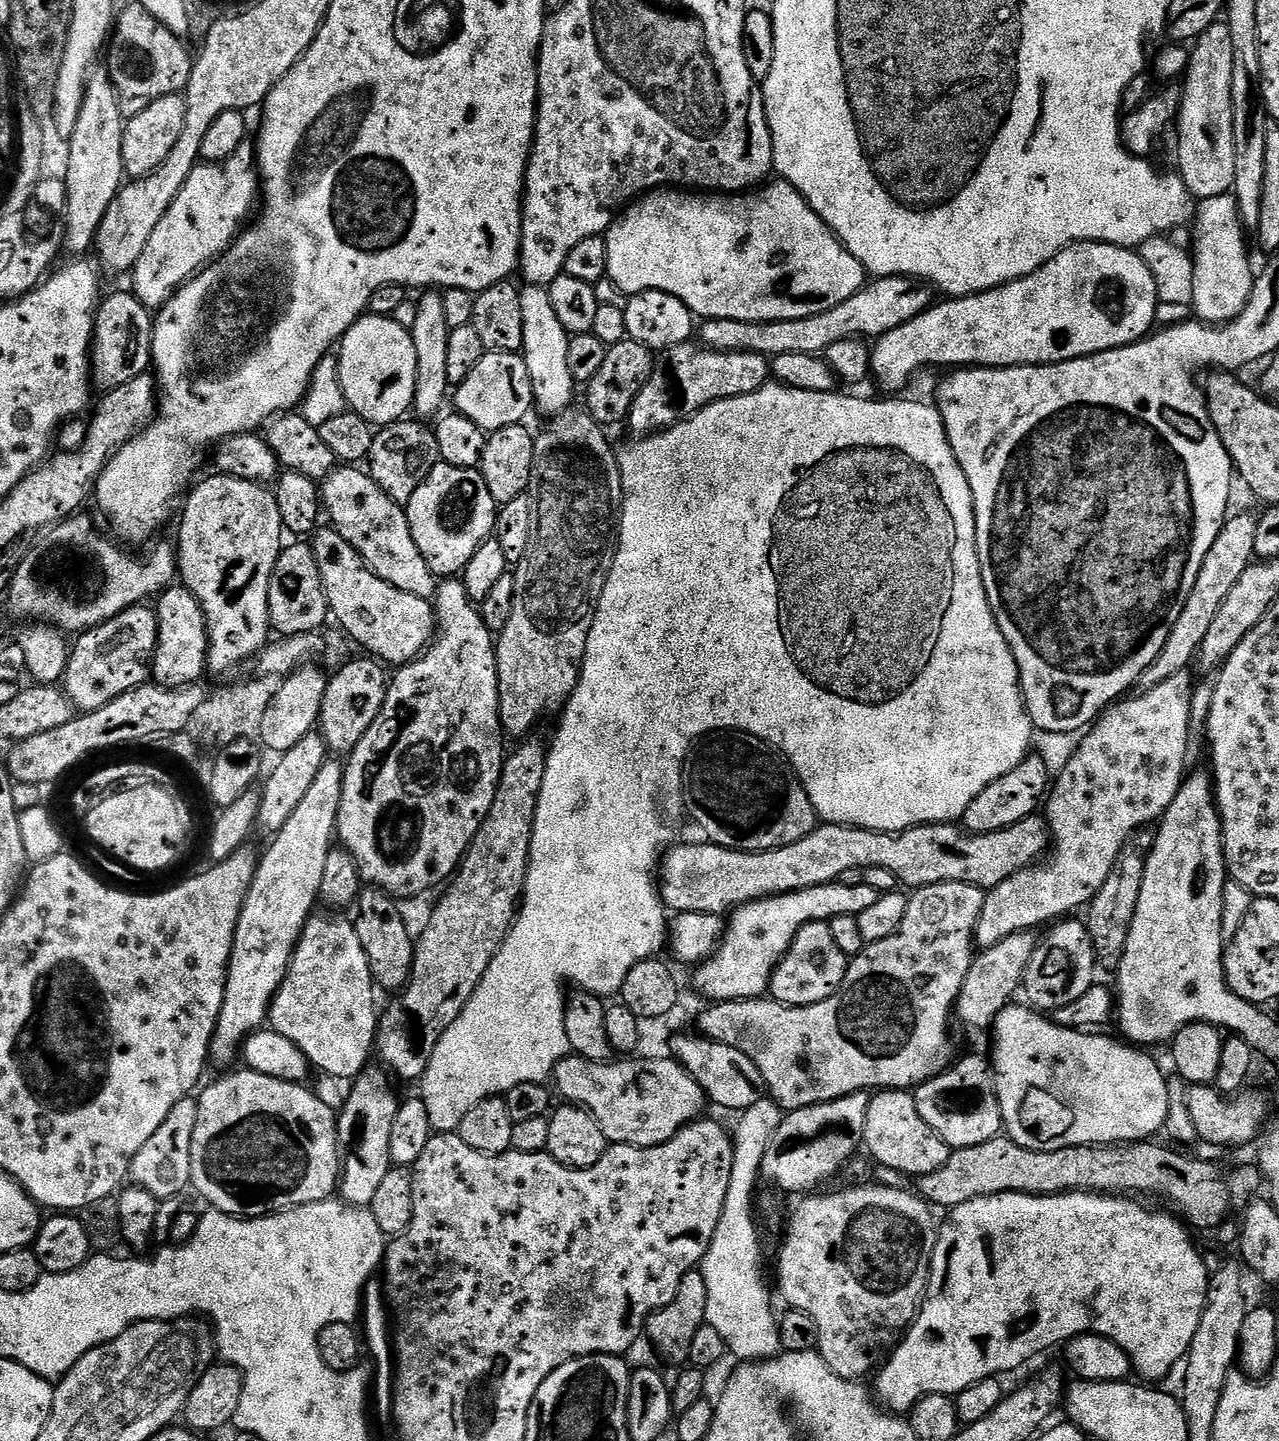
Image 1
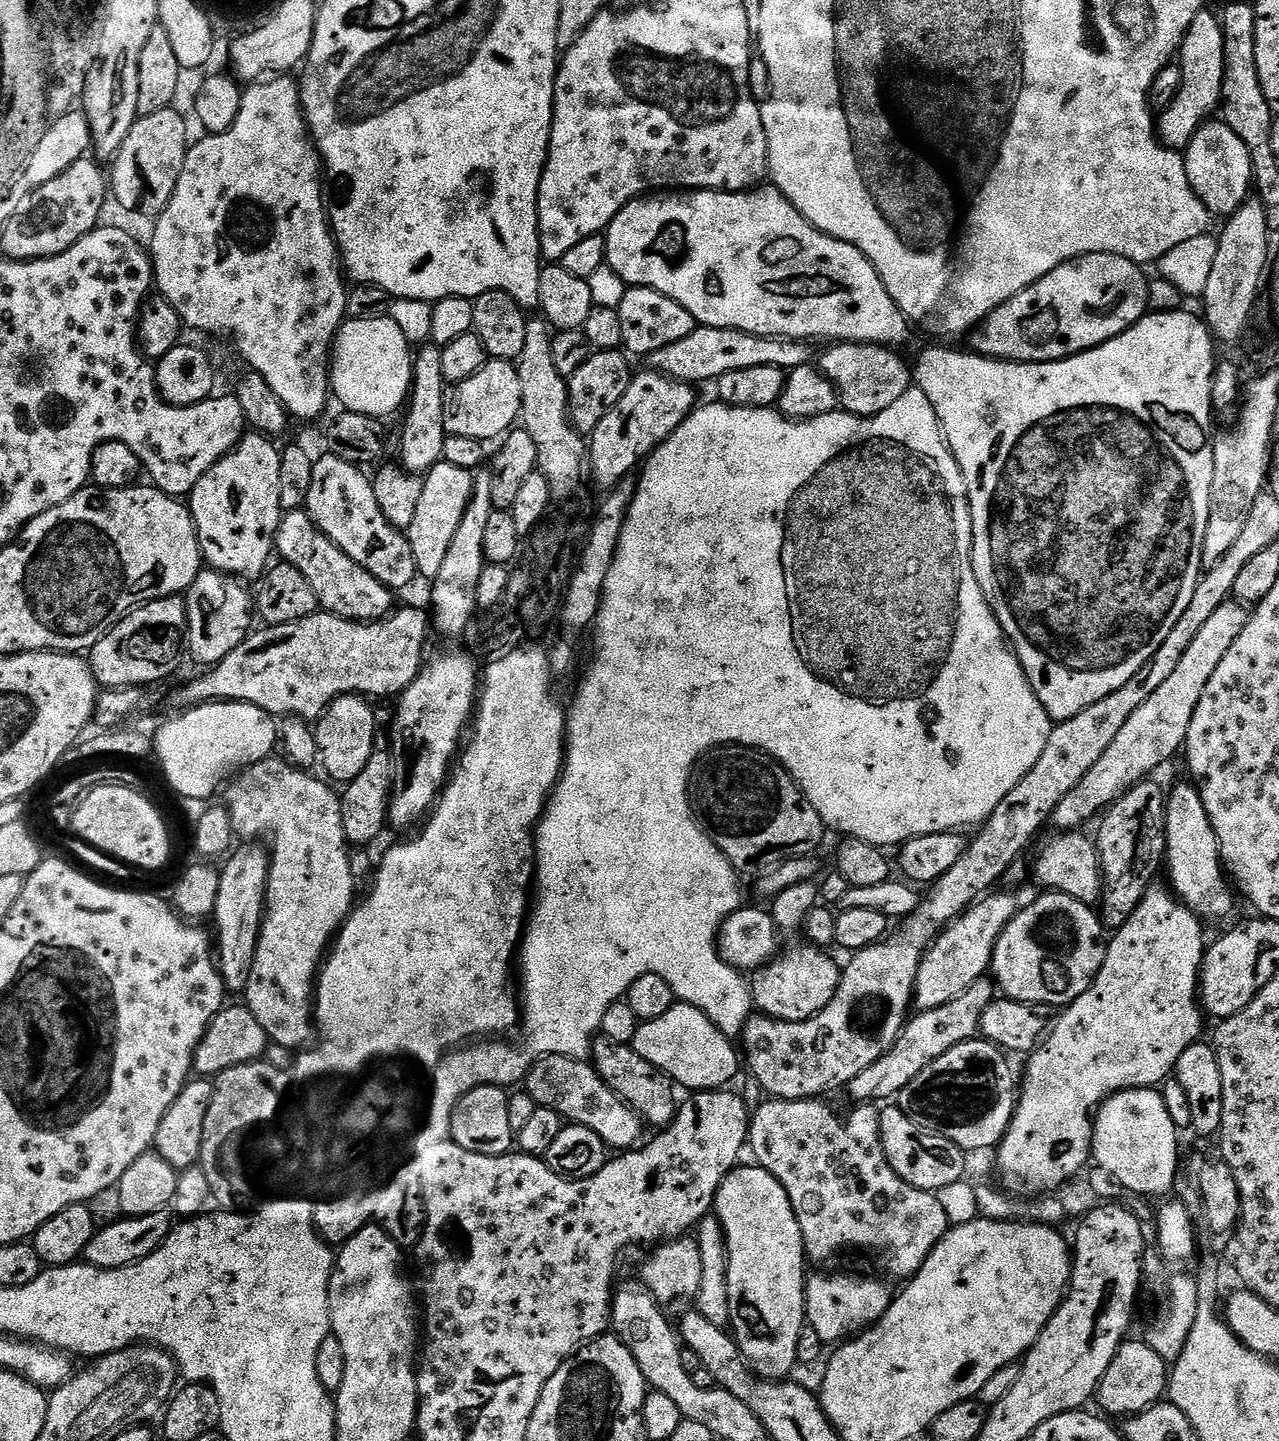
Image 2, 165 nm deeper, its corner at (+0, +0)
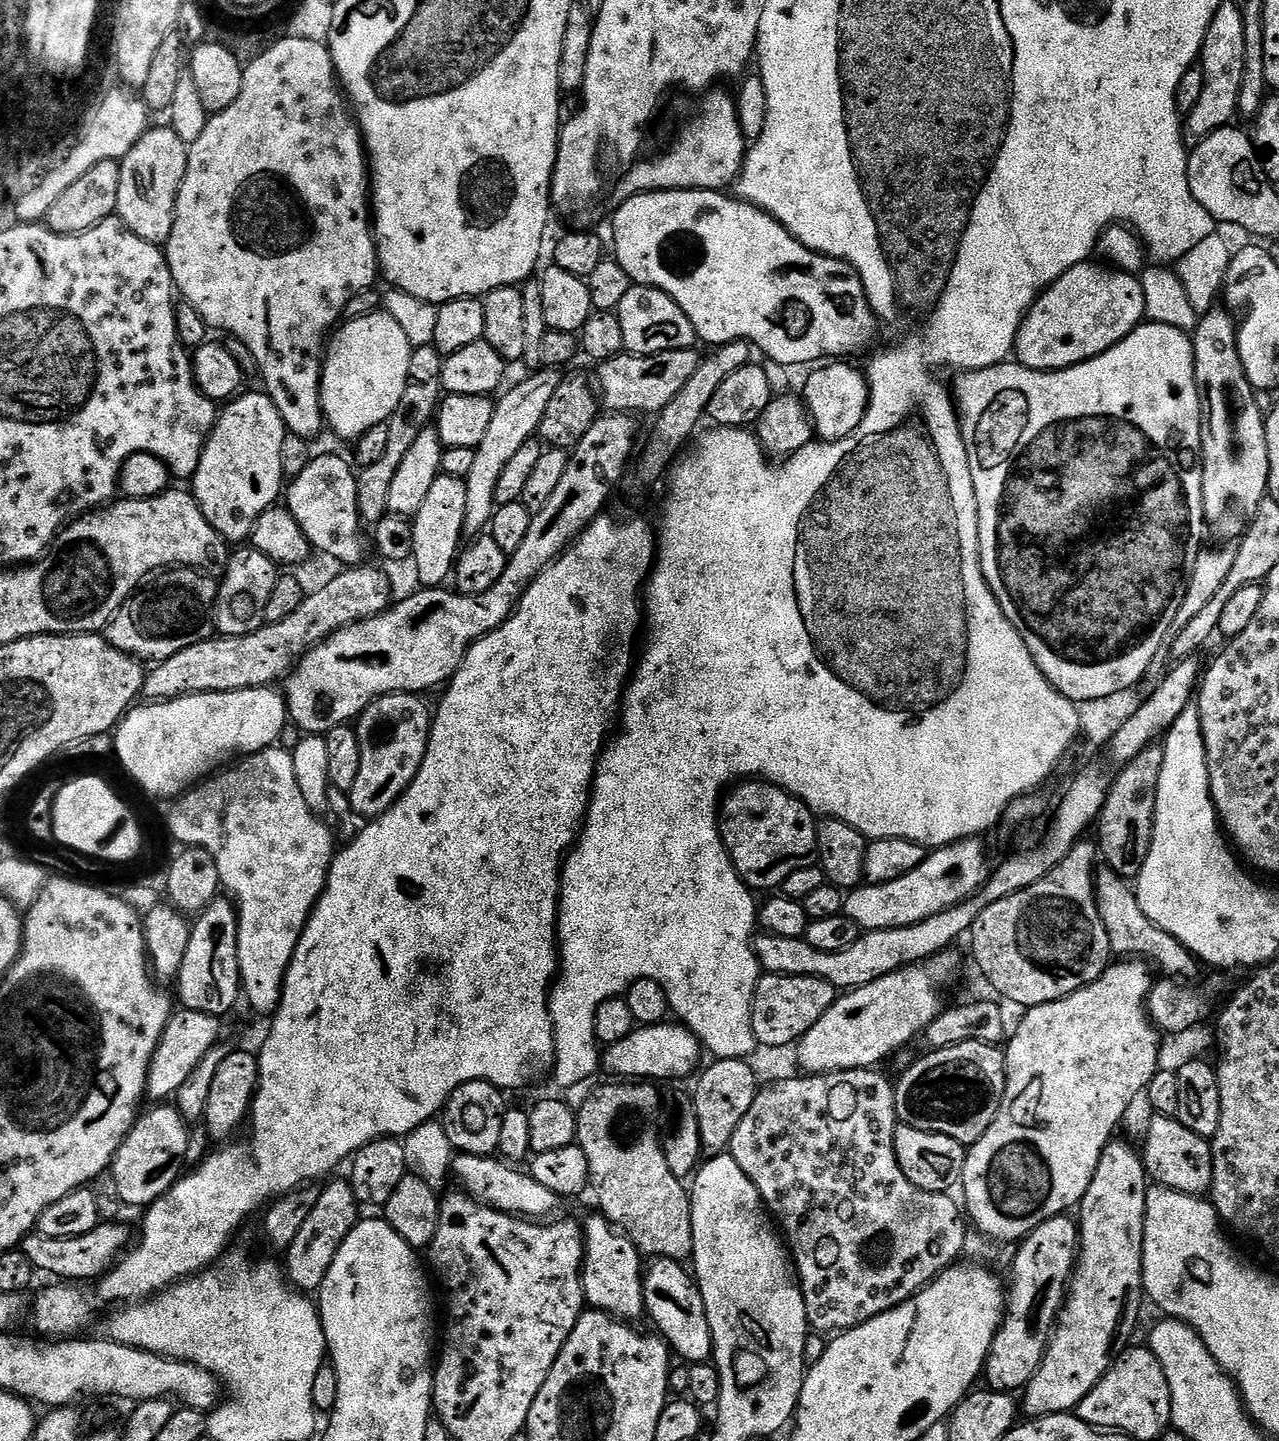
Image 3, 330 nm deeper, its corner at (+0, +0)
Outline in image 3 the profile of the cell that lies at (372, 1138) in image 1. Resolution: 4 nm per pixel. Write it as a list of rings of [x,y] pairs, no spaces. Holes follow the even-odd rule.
[[[347,1179],[335,1180],[328,1182],[333,1184],[323,1185],[318,1206],[310,1210],[310,1218],[306,1218],[302,1230],[298,1230],[298,1238],[294,1238],[292,1245],[286,1249],[286,1275],[292,1287],[305,1294],[315,1293],[322,1286],[326,1270],[330,1270],[334,1254],[338,1254],[338,1246],[346,1242],[346,1234],[354,1230],[362,1216],[362,1206],[356,1200],[351,1183]]]

